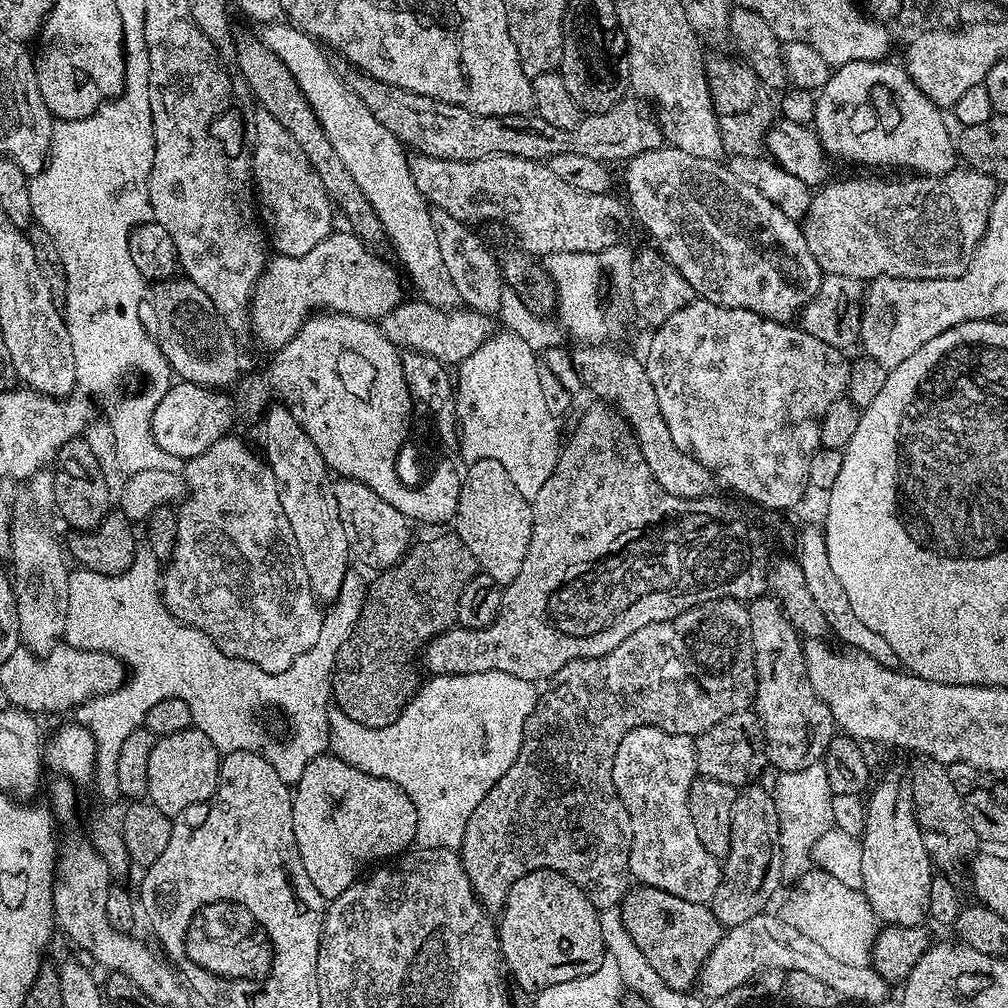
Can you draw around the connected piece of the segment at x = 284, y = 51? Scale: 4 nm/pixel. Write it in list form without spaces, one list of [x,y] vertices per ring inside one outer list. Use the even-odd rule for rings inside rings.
[[[288,22],[269,23],[262,34],[262,41],[268,51],[273,52],[290,70],[294,82],[307,98],[330,146],[338,150],[338,158],[346,165],[346,170],[354,174],[354,182],[366,194],[378,222],[382,222],[384,235],[396,247],[399,267],[412,279],[416,286],[415,295],[431,308],[449,310],[461,303],[458,290],[446,270],[442,250],[438,246],[438,234],[434,234],[433,211],[424,196],[414,186],[414,178],[408,165],[410,156],[400,139],[362,106],[360,99],[342,83],[332,70],[328,58],[324,58],[321,45],[306,32]]]

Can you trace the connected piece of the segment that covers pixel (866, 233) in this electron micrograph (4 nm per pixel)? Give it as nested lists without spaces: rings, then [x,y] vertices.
[[[957,166],[941,176],[912,174],[907,178],[909,180],[840,180],[837,184],[828,182],[813,195],[810,210],[802,221],[802,231],[806,246],[810,250],[810,254],[814,254],[821,273],[848,276],[852,280],[871,282],[877,280],[880,276],[906,278],[907,280],[945,280],[946,278],[960,276],[967,270],[968,263],[972,261],[972,255],[980,244],[980,239],[984,237],[984,232],[988,229],[992,202],[995,200],[998,191],[997,181],[984,172],[974,172],[967,166]]]

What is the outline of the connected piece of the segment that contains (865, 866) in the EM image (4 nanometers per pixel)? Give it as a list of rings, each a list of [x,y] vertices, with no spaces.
[[[892,772],[875,788],[876,785],[866,800],[868,813],[860,840],[862,891],[885,925],[898,928],[923,925],[928,916],[934,865],[922,842],[922,829],[916,807],[912,805],[909,781]]]

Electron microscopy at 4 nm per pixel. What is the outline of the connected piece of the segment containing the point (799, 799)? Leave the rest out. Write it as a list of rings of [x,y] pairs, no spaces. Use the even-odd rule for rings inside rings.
[[[780,774],[775,778],[774,795],[780,815],[780,845],[784,855],[784,871],[789,877],[796,878],[809,871],[818,841],[833,831],[833,795],[830,782],[822,774]]]

